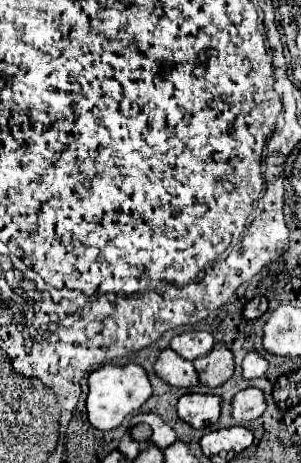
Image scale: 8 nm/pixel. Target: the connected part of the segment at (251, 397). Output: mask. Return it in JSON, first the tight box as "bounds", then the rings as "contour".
{"bounds":[231,387,265,421],"contour":[[[247,387],[243,391],[239,391],[233,397],[233,411],[231,415],[237,421],[251,421],[251,419],[259,419],[265,411],[265,395],[261,389],[257,387]]]}

